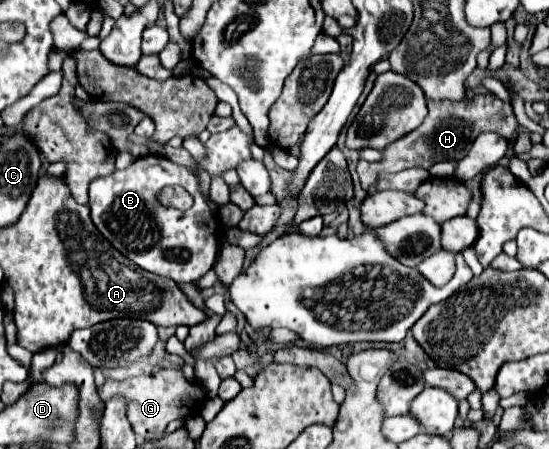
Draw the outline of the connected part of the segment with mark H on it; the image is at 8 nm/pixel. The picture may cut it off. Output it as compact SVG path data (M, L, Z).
M474 95L472 99L466 97L466 101L460 101L460 103L428 101L428 109L430 109L430 113L418 129L414 129L412 133L406 133L404 137L390 143L382 151L382 161L378 161L378 163L360 161L358 163L358 177L360 177L360 185L364 191L370 191L376 185L378 177L386 175L386 173L398 173L398 171L404 171L410 167L430 169L438 161L456 163L466 155L466 151L470 149L470 145L474 143L474 139L480 133L494 131L494 133L502 135L504 139L510 139L514 129L518 127L512 105L504 105L494 95Z

